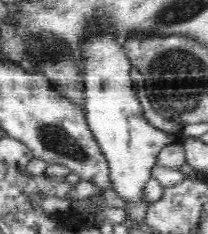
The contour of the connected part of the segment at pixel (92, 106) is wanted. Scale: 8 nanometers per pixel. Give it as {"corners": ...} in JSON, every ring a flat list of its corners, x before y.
{"corners":[[110,37,92,39,86,43,81,53,86,55,86,73,84,82,84,108,87,124,97,139,102,153,109,165,114,191,126,203,142,203,146,181,152,177,158,154,168,144,179,143,182,138,178,132,162,131,156,125,148,123,143,107,132,88,129,76,131,63,124,55,124,49,118,49]]}

